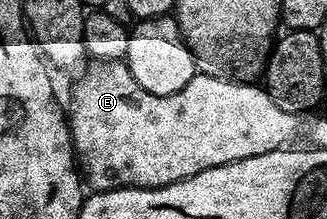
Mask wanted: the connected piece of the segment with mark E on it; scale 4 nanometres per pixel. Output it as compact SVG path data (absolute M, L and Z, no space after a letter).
M95 59L90 63L81 69L82 77L70 92L68 123L81 171L90 175L91 189L94 190L123 186L162 188L216 166L285 149L289 145L286 143L302 128L303 117L299 113L280 110L280 106L276 106L276 102L272 102L266 93L265 87L254 82L196 74L184 90L161 96L148 94L148 90L132 78L122 60Z

